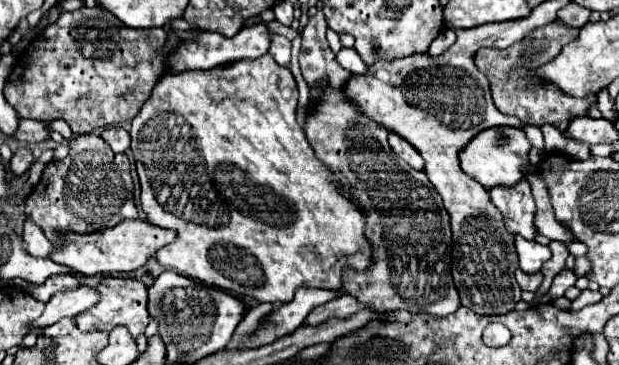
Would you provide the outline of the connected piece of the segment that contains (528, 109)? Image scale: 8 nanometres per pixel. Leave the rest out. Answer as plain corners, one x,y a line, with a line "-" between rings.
551,22
549,26
529,32
521,42
517,42
505,50
499,50
499,48
477,50
475,66
489,78
491,94
493,94
493,100
495,100
495,106
499,108
499,112
503,112
507,116
517,116
523,122
535,124
535,126
551,124
551,126
559,128
561,132
565,132
569,118
585,116
585,110
591,102
595,102
595,96
569,98
569,96
561,94
555,86
539,86
537,82
527,78
529,68
537,68
539,64
549,62
553,56
557,56
561,46
567,44
569,40
573,40
575,36
577,36
575,28
567,28
567,26

